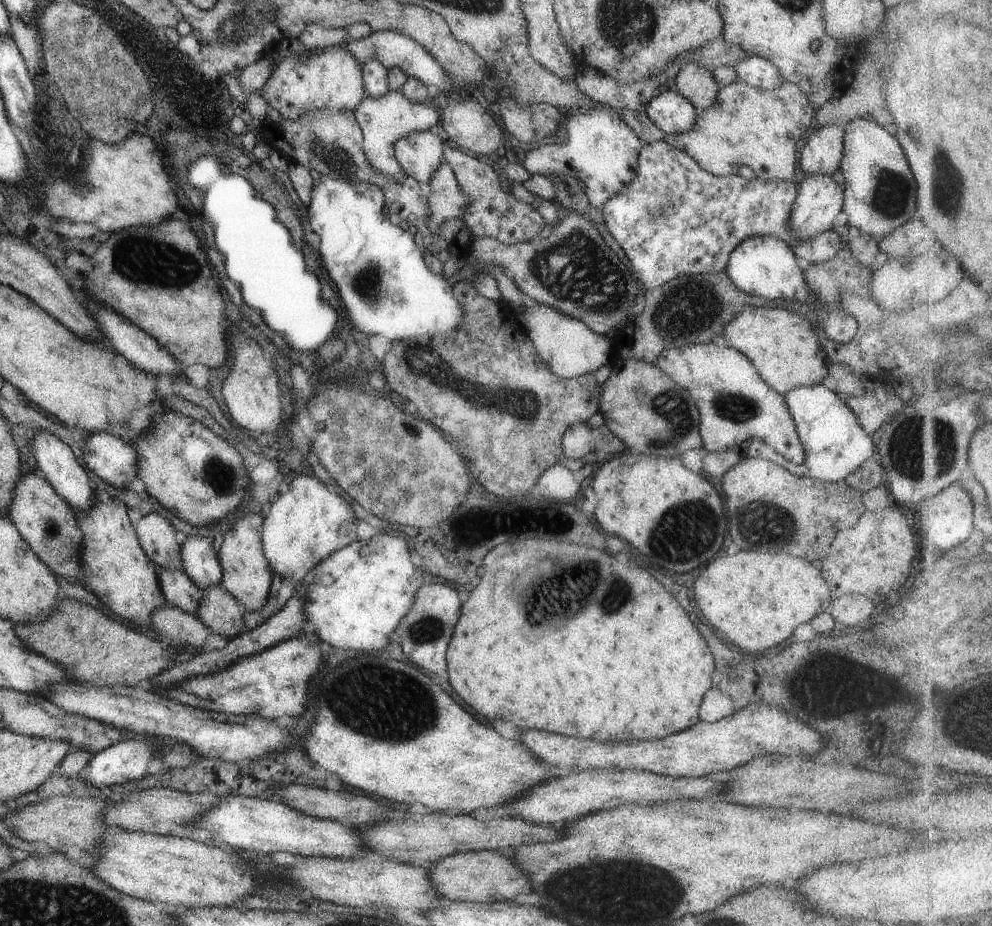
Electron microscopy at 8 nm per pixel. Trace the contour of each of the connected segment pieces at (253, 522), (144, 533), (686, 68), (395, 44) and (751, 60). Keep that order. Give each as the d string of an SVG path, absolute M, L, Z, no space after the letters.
M241 512L240 515L232 528L227 528L227 532L223 532L223 540L216 553L221 570L219 586L231 594L231 597L245 613L251 613L263 606L273 573L262 550L262 522L264 518L261 517L260 512L252 514Z
M157 511L143 514L134 530L139 547L157 569L181 569L180 546L175 540L175 530Z
M693 62L683 64L674 79L676 92L683 96L697 112L709 108L715 102L720 90L710 70Z
M378 29L377 31L372 31L365 38L349 41L342 45L357 60L357 64L359 65L367 62L367 60L377 60L381 66L385 66L386 70L395 66L406 77L419 80L430 90L447 90L451 86L451 80L447 78L447 74L443 72L443 68L417 42L401 34Z
M747 54L737 64L731 64L731 68L735 72L736 79L754 88L771 90L784 82L779 70L771 62L754 55Z

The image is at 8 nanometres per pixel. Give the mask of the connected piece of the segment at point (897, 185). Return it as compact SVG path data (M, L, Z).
M859 118L843 128L840 169L845 182L841 212L847 216L846 224L851 232L867 234L878 241L914 218L915 180L897 140L880 125Z

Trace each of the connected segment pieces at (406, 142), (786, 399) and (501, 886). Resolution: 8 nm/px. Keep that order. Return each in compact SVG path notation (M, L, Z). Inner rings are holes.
M412 131L393 142L393 155L404 176L426 189L442 162L444 148L439 136L429 131Z
M815 384L789 390L781 394L781 398L796 427L796 434L805 454L803 462L788 462L763 440L753 440L747 446L744 454L748 457L766 459L794 476L812 477L824 482L844 481L845 476L854 472L857 466L876 457L871 436L859 426L851 410L836 393L821 384Z
M497 851L457 852L426 864L427 878L440 899L493 903L511 901L520 894L527 895L529 878L515 864Z

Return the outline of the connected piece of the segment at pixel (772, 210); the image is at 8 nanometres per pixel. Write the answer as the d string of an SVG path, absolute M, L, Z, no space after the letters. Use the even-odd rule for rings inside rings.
M667 142L643 143L637 154L635 176L603 204L603 222L611 237L629 260L632 273L645 290L652 290L677 278L693 274L711 274L725 269L731 250L751 236L775 236L785 242L803 266L821 264L843 248L844 241L833 231L821 232L809 240L799 240L789 230L789 212L796 196L790 180L752 180L737 175L716 176L704 172L687 154L669 146Z

